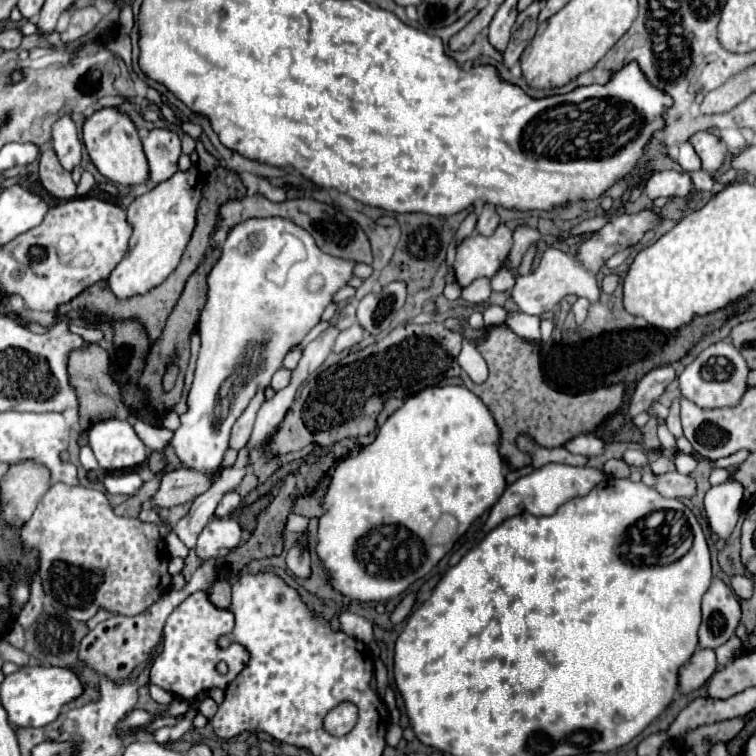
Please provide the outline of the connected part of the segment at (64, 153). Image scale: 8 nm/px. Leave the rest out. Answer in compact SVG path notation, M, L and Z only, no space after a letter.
M62 116L56 126L52 126L52 148L66 170L80 164L80 140L70 116Z

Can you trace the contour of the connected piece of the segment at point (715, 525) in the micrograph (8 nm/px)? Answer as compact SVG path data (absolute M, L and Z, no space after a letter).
M728 478L726 482L712 486L706 492L706 498L704 498L706 516L712 532L716 532L718 538L722 540L730 538L740 518L742 498L744 498L744 486L734 478Z

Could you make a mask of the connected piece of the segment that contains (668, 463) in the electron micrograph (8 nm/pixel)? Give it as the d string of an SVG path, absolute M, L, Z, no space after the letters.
M664 454L656 462L652 462L652 472L654 474L664 474L664 472L674 472L674 458Z

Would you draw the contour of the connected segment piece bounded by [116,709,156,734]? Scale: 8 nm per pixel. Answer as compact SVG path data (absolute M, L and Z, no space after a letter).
M133 710L124 720L116 726L116 734L126 731L130 727L149 725L156 720L156 717L145 710Z

